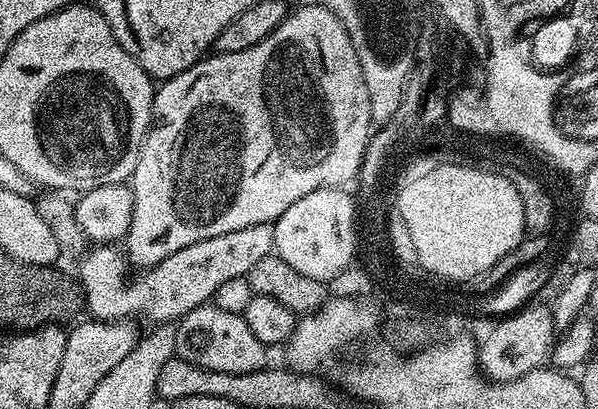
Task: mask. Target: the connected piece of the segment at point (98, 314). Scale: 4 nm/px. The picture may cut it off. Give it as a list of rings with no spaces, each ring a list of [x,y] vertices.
[[[270,222],[265,224],[249,224],[249,228],[237,228],[237,232],[225,232],[224,234],[218,234],[212,238],[206,238],[201,240],[197,244],[189,244],[189,248],[181,248],[181,252],[173,252],[173,256],[169,256],[165,260],[161,260],[156,264],[156,266],[144,269],[135,279],[127,278],[127,270],[129,271],[129,262],[125,257],[124,251],[122,249],[116,248],[111,244],[99,244],[94,248],[88,249],[87,253],[79,259],[77,263],[77,269],[79,269],[79,274],[77,273],[77,281],[83,288],[85,295],[85,306],[86,309],[91,309],[90,317],[92,319],[101,322],[113,322],[116,320],[140,320],[139,318],[144,318],[145,321],[151,322],[149,324],[171,324],[176,320],[183,317],[184,314],[188,314],[193,308],[210,303],[215,297],[217,288],[221,288],[221,284],[225,284],[229,280],[237,280],[238,278],[246,278],[249,268],[253,268],[253,264],[257,264],[257,260],[262,260],[264,256],[269,256],[273,253],[275,248],[275,227]]]

